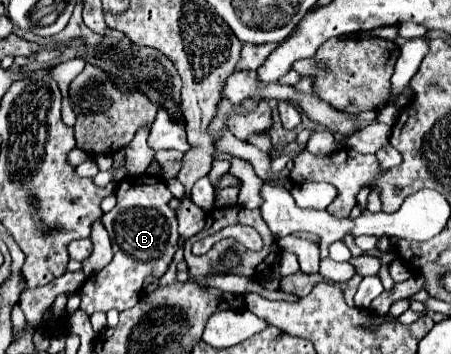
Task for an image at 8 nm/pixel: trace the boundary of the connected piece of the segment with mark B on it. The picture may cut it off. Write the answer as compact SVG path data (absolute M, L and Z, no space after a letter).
M153 175L127 177L117 187L117 205L105 213L103 225L113 243L113 261L91 275L79 289L81 311L93 315L109 309L125 311L139 303L141 287L147 277L165 275L173 261L173 239L177 239L177 215L169 207L173 195L165 187L163 179Z

